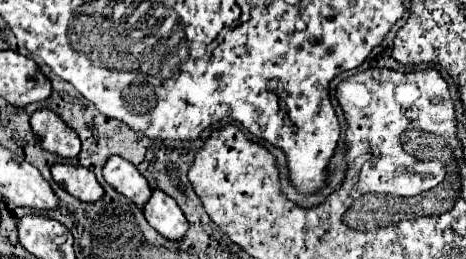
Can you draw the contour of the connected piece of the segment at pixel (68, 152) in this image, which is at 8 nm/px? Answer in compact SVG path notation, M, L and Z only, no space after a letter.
M37 110L31 116L31 128L39 140L39 144L59 156L59 158L77 158L81 152L79 138L73 128L69 128L55 112Z

